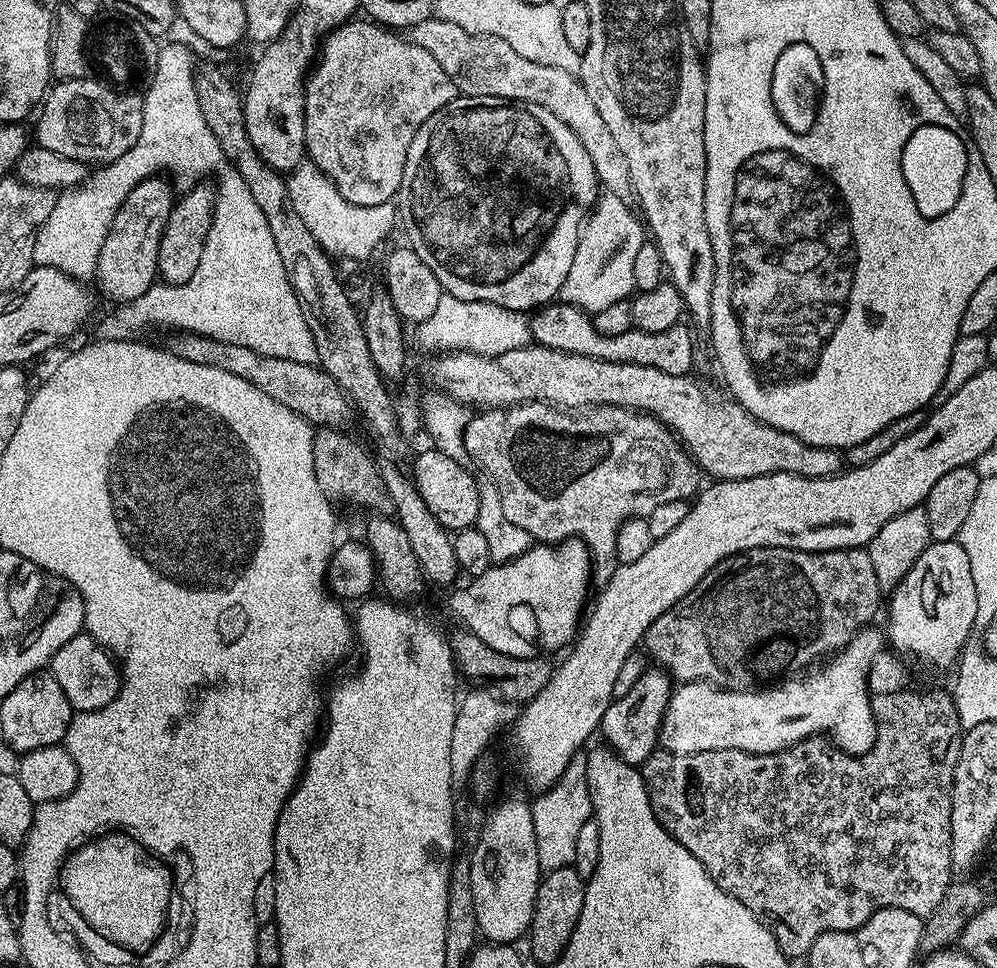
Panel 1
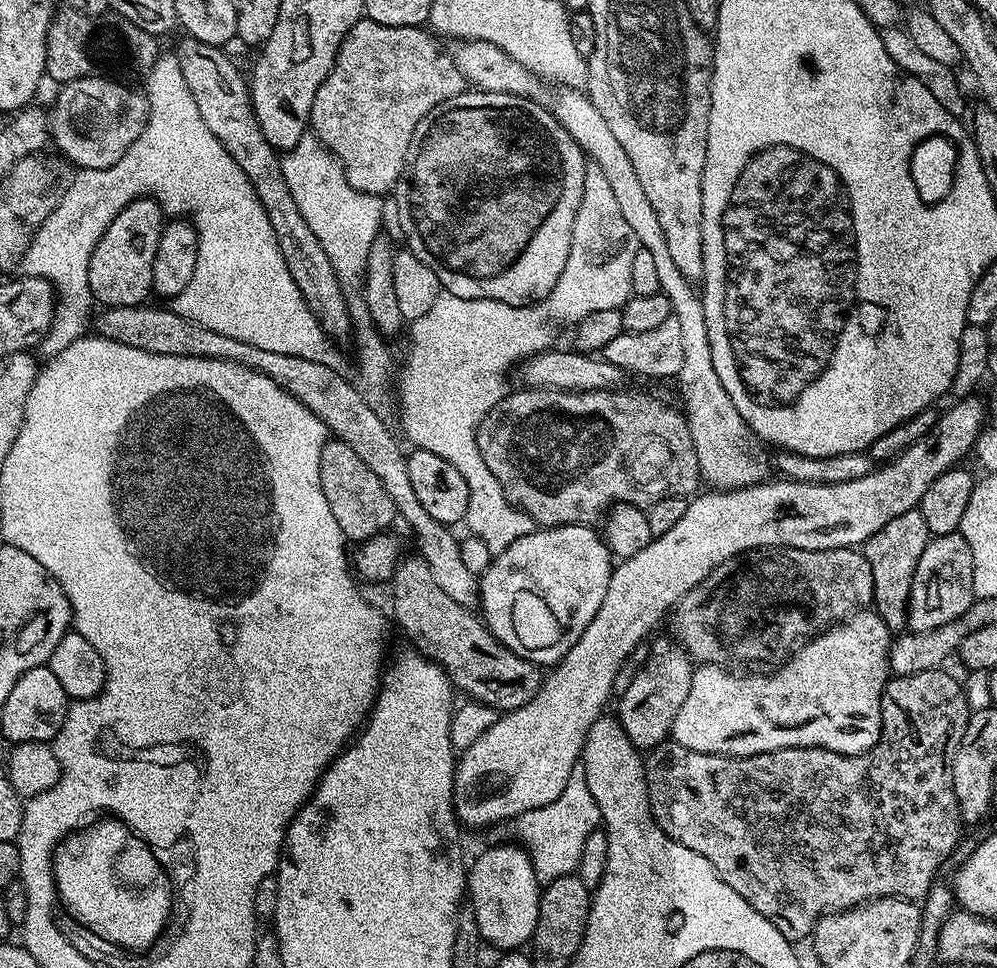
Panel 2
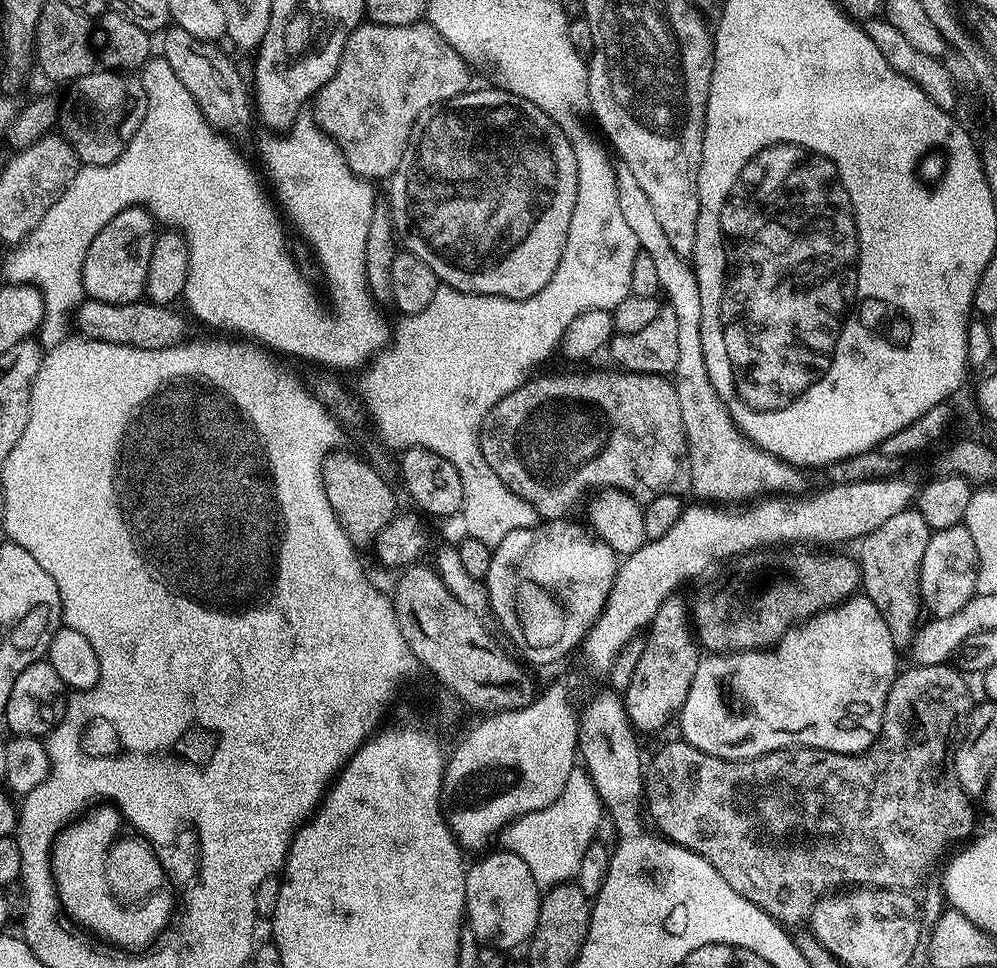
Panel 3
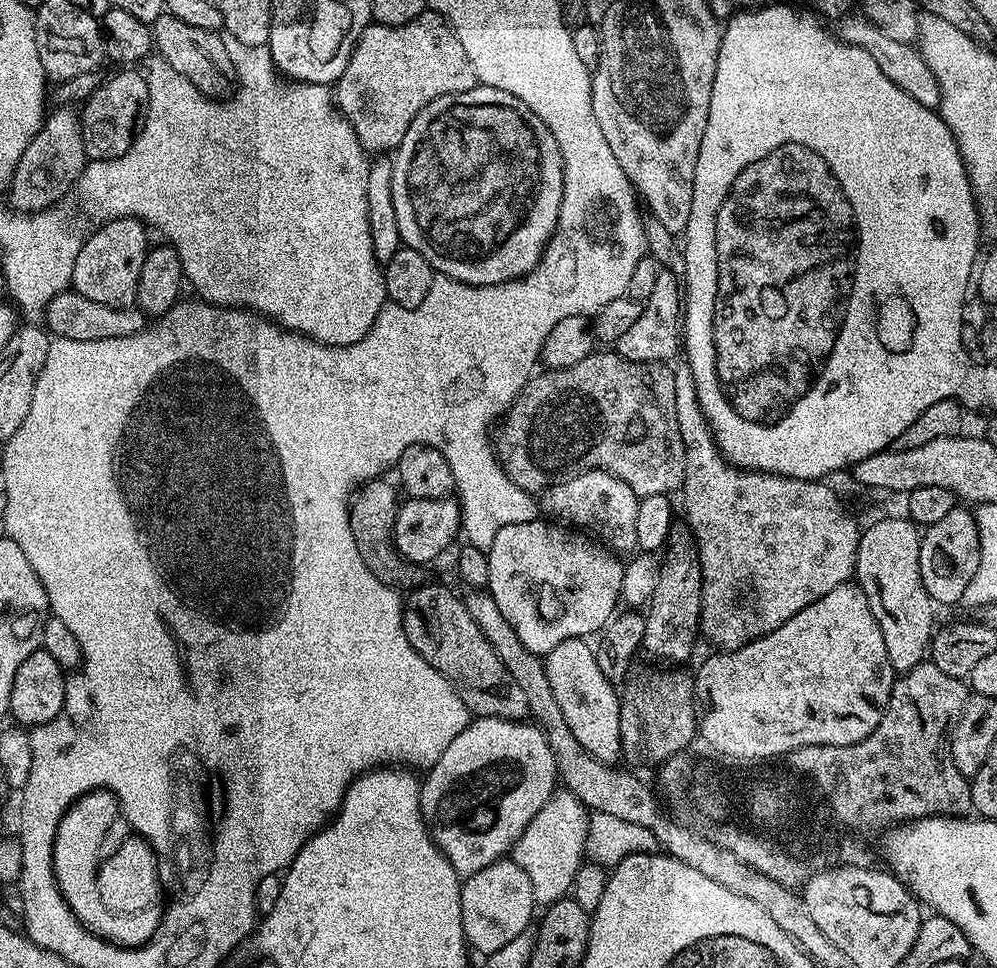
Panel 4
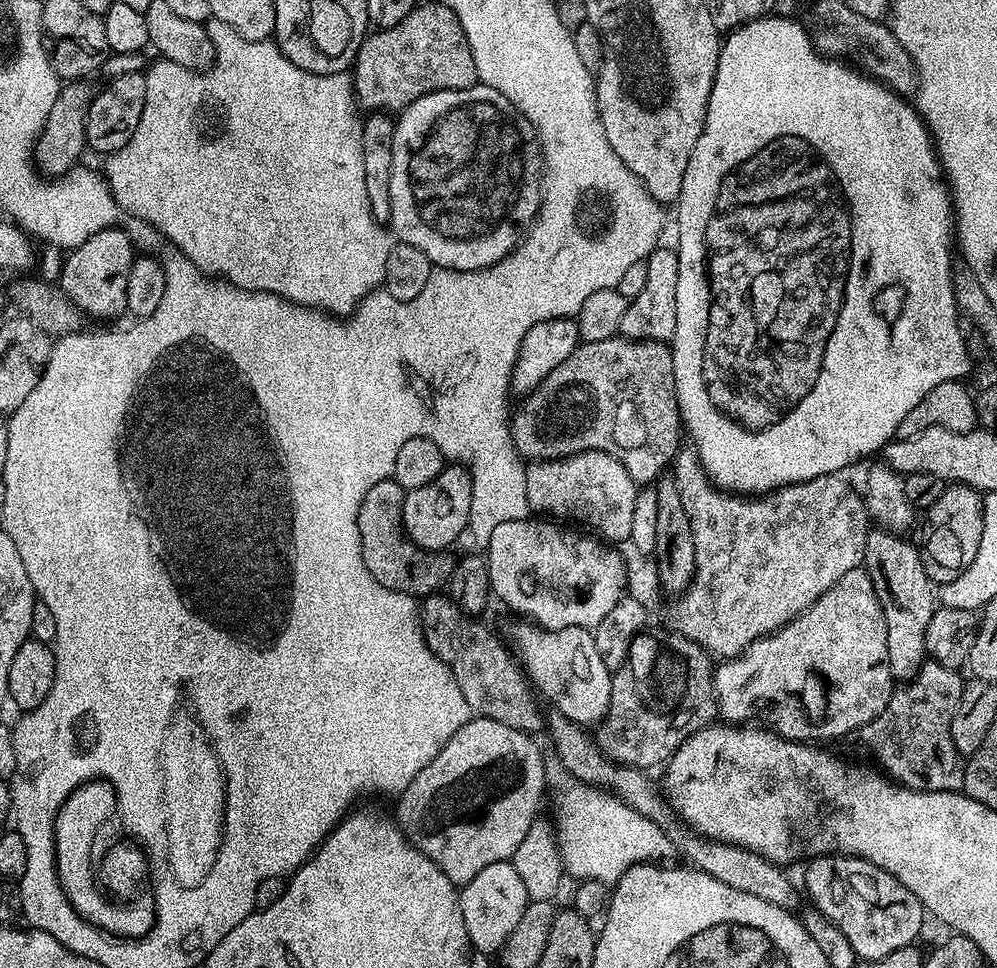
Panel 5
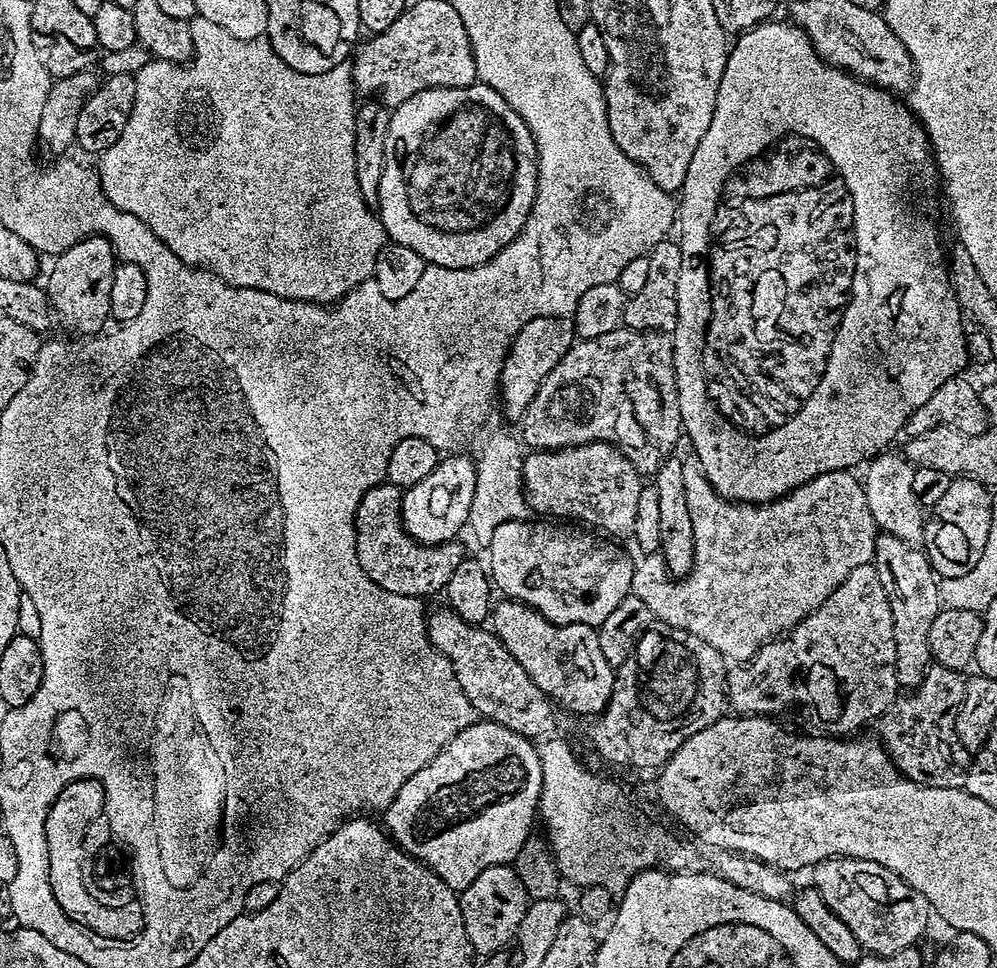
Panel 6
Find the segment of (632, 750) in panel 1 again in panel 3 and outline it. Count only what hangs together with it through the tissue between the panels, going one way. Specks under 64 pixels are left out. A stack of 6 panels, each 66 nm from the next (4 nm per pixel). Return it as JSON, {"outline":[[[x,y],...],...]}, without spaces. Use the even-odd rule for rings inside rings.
{"outline":[[[668,595],[662,606],[658,606],[658,614],[654,614],[646,629],[642,658],[634,666],[634,678],[630,678],[630,686],[622,693],[628,721],[640,734],[656,732],[671,718],[673,721],[686,702],[690,682],[694,682],[694,670],[698,670],[702,648],[694,631],[689,601],[687,604],[678,595]]]}

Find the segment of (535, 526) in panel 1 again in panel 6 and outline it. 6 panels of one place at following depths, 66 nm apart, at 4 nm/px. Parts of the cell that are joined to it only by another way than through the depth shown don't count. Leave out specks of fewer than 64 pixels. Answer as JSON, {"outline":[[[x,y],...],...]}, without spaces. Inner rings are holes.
{"outline":[[[618,327],[610,334],[589,340],[577,339],[562,362],[546,374],[538,394],[518,421],[519,439],[532,450],[559,450],[575,444],[615,444],[641,474],[655,473],[665,463],[672,447],[682,440],[680,403],[676,389],[676,367],[672,336],[667,332],[639,332]]]}

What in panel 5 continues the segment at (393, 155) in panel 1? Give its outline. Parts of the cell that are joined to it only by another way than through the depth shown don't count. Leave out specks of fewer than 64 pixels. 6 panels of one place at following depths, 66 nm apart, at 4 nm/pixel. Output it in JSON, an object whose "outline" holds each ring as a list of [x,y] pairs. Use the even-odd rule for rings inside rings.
{"outline":[[[438,2],[417,3],[416,9],[405,20],[389,28],[382,28],[365,35],[356,51],[354,61],[354,96],[361,109],[379,110],[381,113],[399,114],[418,98],[431,92],[470,88],[477,83],[474,54],[468,45],[466,34],[454,14]]]}

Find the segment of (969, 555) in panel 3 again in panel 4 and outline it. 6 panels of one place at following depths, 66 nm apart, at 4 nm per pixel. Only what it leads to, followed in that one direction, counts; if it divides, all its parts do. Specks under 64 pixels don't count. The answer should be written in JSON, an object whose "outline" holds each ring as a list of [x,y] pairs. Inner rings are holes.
{"outline":[[[958,506],[946,514],[939,522],[927,525],[923,529],[920,538],[920,569],[922,570],[922,582],[930,594],[930,598],[937,605],[957,604],[964,599],[966,588],[970,586],[970,578],[974,578],[974,570],[978,570],[980,561],[980,535],[976,525],[975,515],[971,511],[967,512],[967,507]]]}

